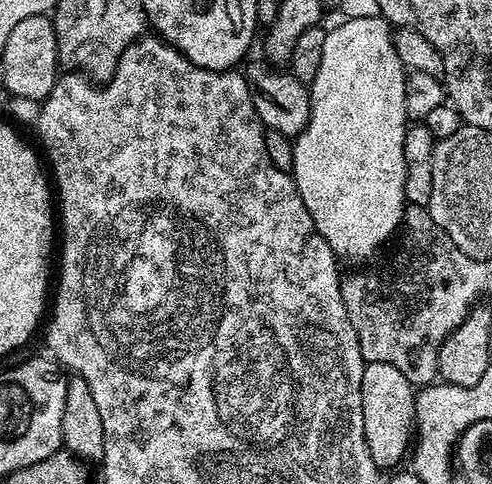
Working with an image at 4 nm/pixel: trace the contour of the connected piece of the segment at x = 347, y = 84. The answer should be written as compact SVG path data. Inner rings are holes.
M379 16L372 20L352 20L351 18L339 21L339 26L330 26L326 31L324 40L324 53L320 55L320 68L316 72L316 80L309 83L310 92L310 119L294 143L294 169L292 177L296 188L300 192L300 200L304 200L304 208L308 208L308 216L312 216L312 224L328 240L332 252L339 259L347 258L354 264L362 264L365 258L370 258L390 237L395 237L396 231L401 227L402 218L406 214L407 201L404 192L404 136L408 129L406 116L406 76L407 69L402 65L400 56L396 56L392 27L385 18Z

